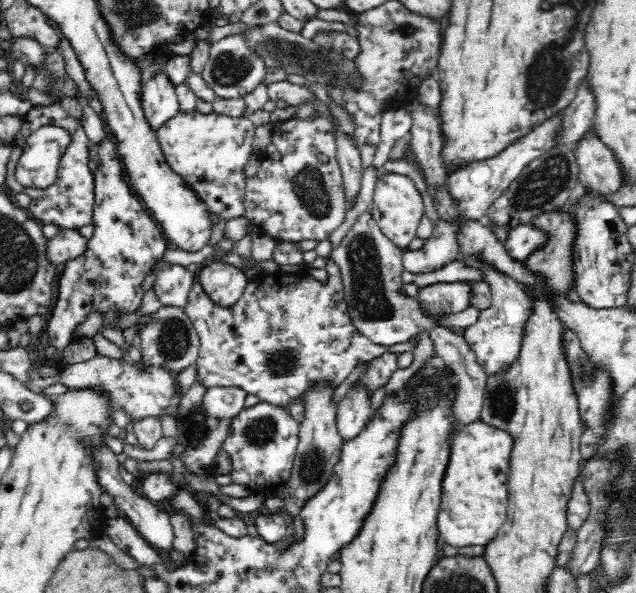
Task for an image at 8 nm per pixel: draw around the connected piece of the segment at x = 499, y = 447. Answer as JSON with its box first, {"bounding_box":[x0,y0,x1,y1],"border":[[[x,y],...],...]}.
{"bounding_box":[436,420,514,546],"border":[[[479,420],[464,426],[449,445],[449,458],[446,459],[445,470],[440,480],[441,496],[436,520],[438,536],[441,536],[446,544],[451,544],[451,546],[475,546],[476,544],[485,546],[495,538],[507,520],[510,493],[507,484],[514,445],[513,435],[499,426],[491,426]]]}

